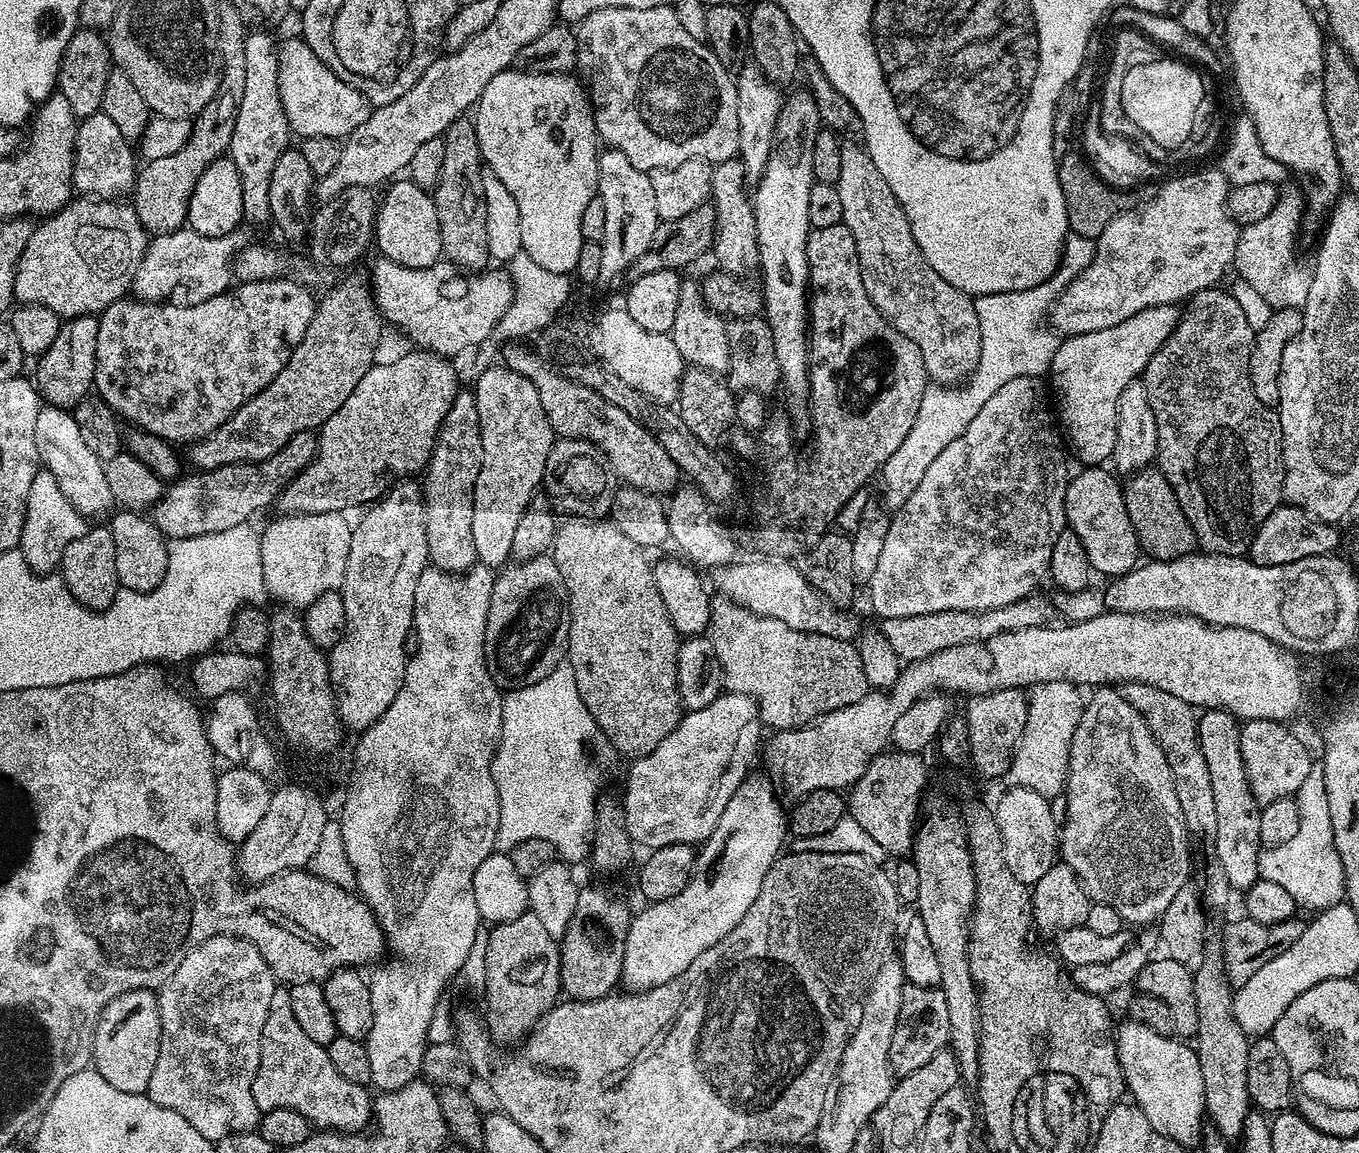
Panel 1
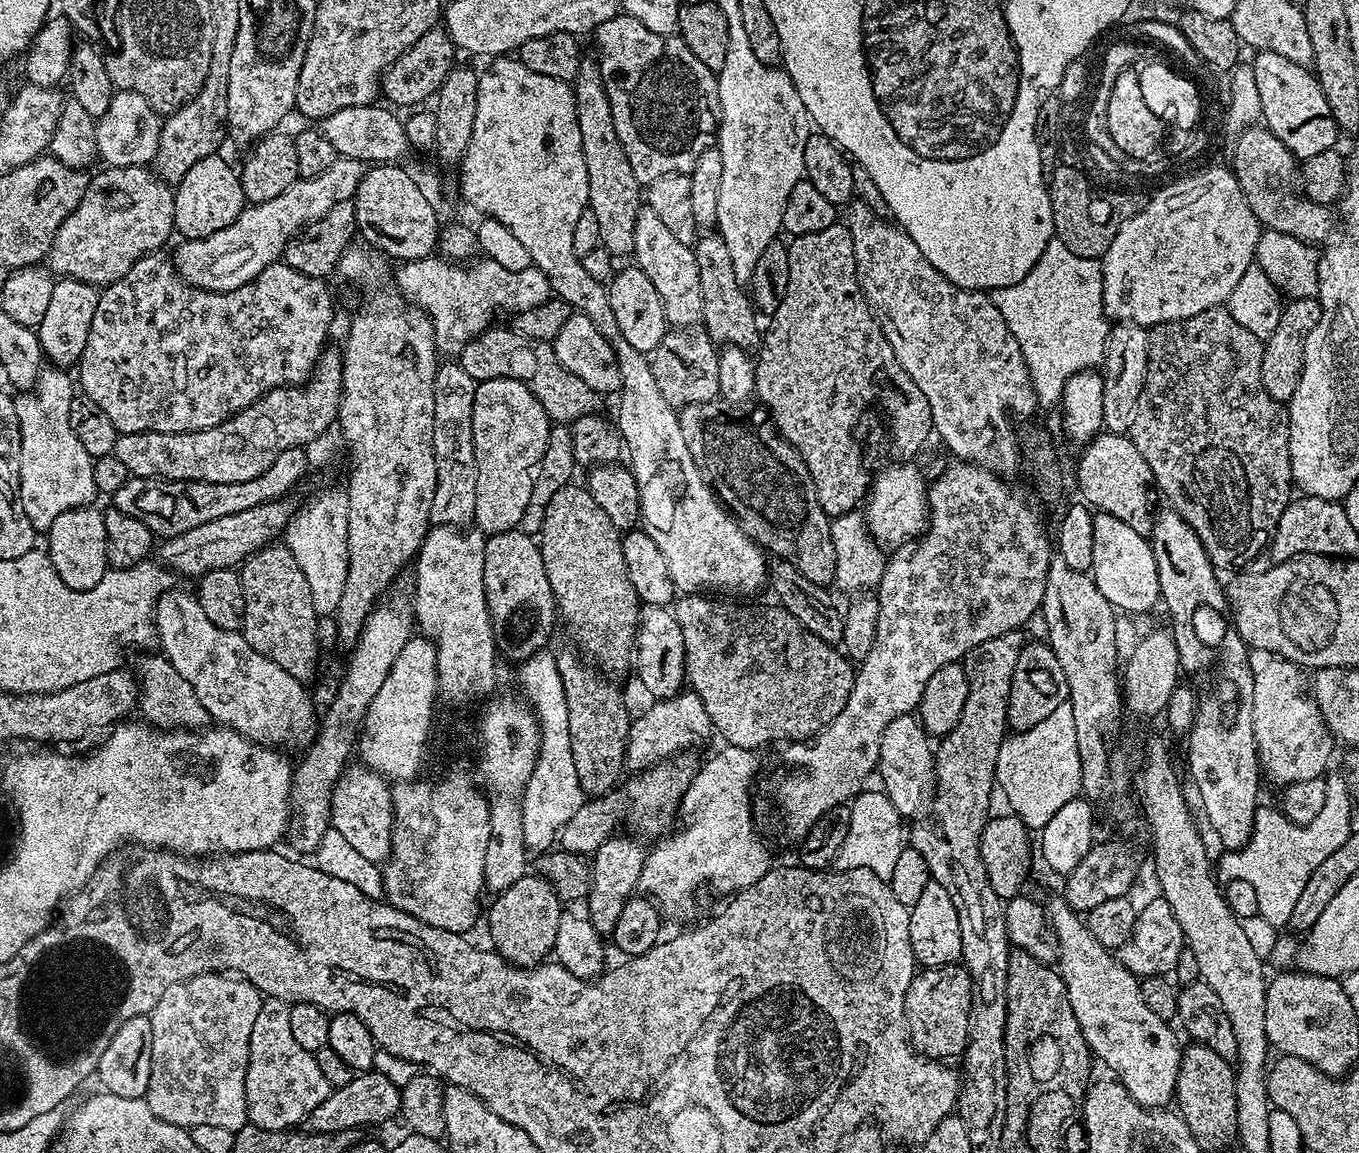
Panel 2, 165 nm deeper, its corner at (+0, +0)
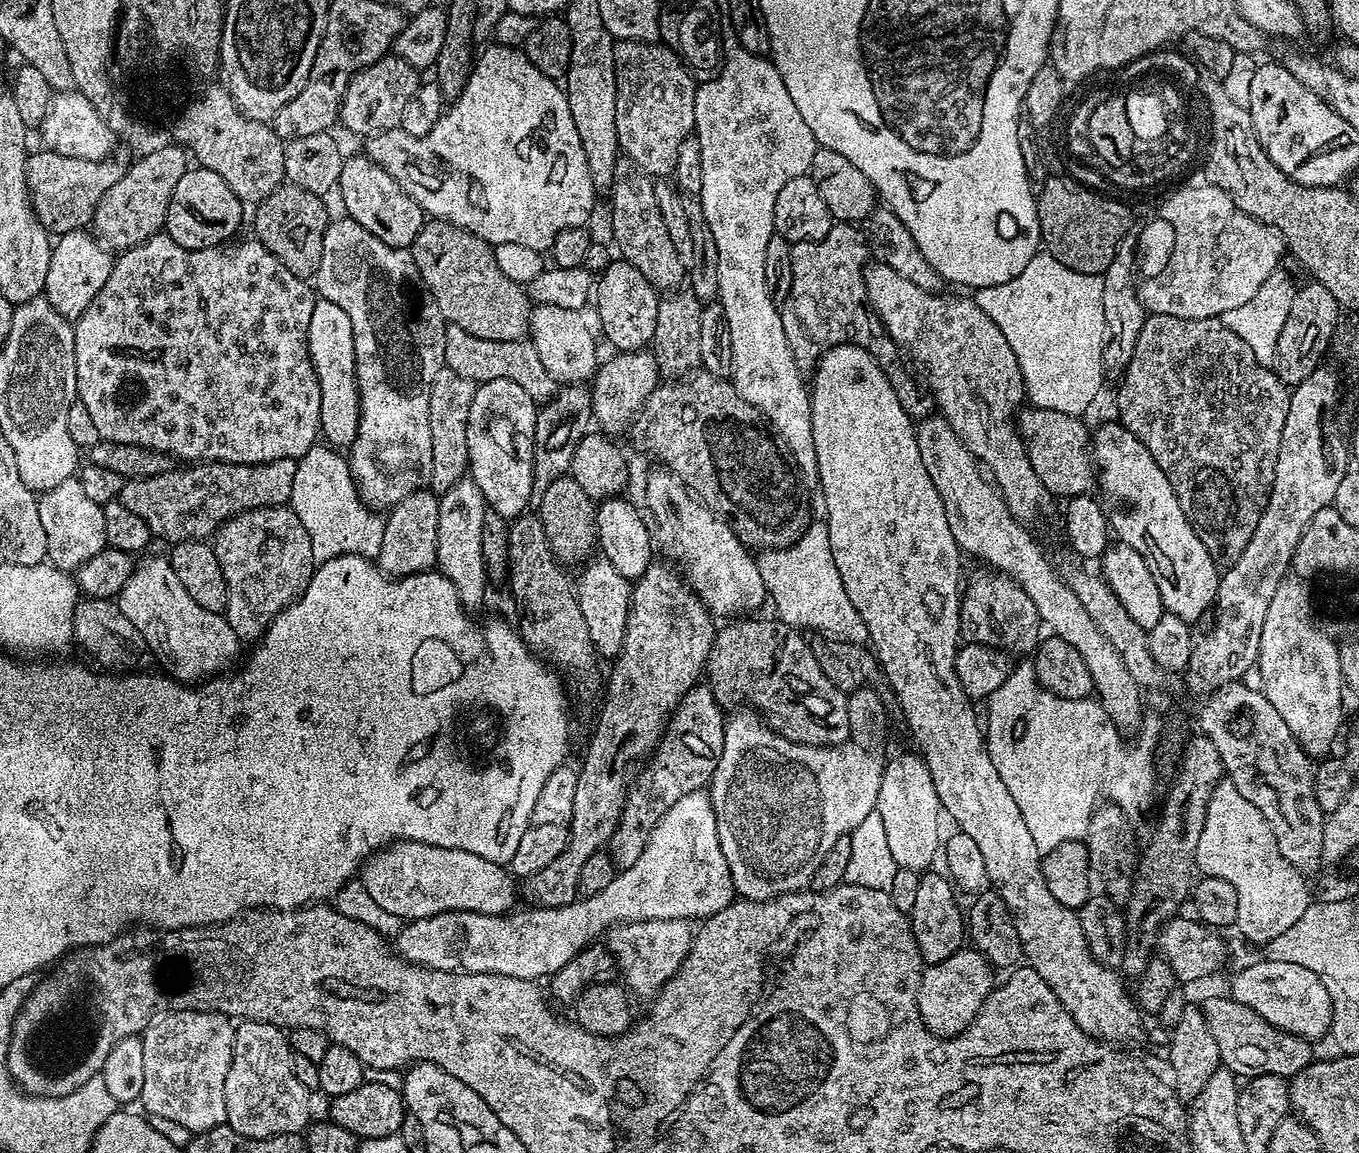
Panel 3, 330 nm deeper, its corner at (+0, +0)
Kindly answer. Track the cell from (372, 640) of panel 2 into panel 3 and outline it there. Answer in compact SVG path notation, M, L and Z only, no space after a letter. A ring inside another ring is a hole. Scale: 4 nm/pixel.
M423 488L404 496L385 517L382 542L376 557L377 567L394 578L410 573L429 571L436 562L438 540L439 497L431 489Z

